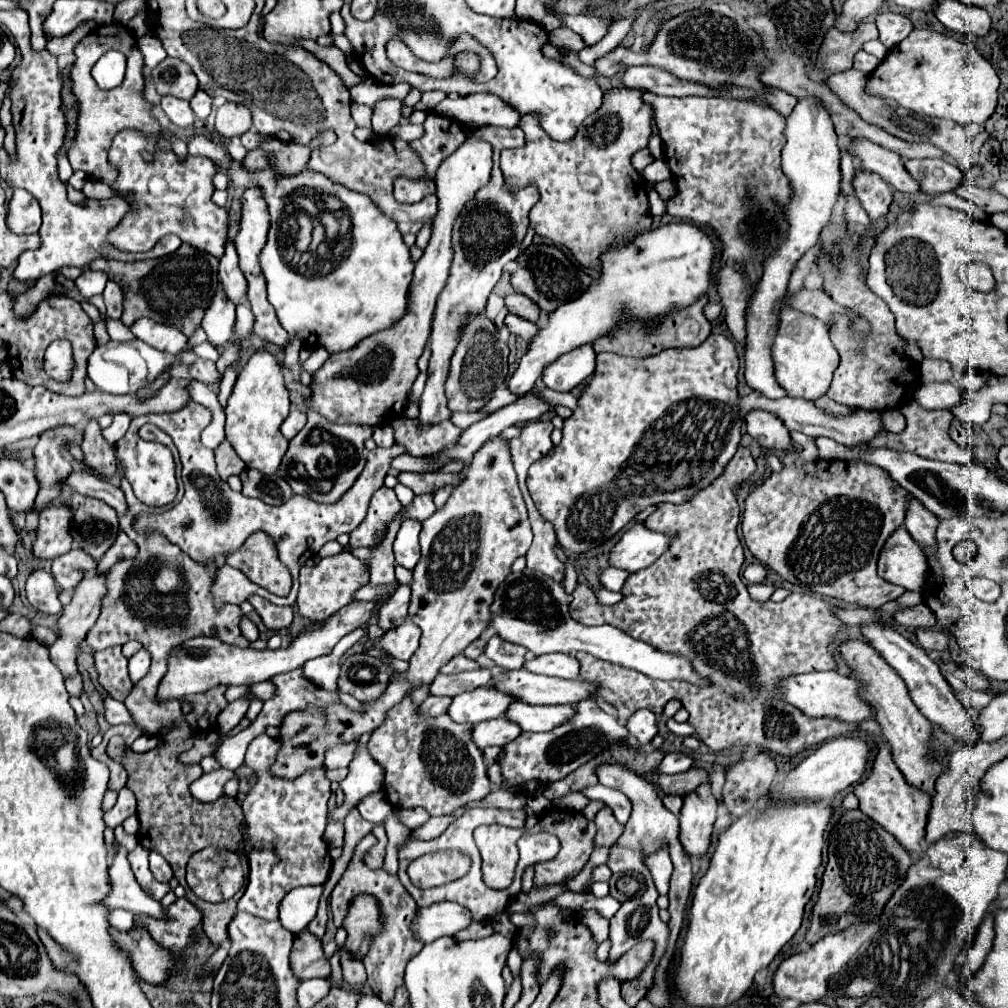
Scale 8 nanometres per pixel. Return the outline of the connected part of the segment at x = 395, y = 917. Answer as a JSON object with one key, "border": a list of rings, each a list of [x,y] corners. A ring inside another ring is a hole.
{"border":[[[368,833],[354,847],[354,855],[350,859],[350,865],[344,871],[342,879],[336,883],[336,887],[334,887],[334,891],[330,895],[330,911],[332,911],[332,917],[334,917],[334,925],[336,927],[342,927],[344,917],[348,913],[348,903],[356,895],[372,895],[376,899],[376,903],[380,907],[380,931],[374,933],[374,937],[370,939],[370,951],[364,957],[364,965],[366,965],[366,971],[368,971],[368,985],[370,985],[370,989],[382,1001],[386,1001],[386,1005],[390,1005],[390,1001],[394,999],[396,989],[404,985],[404,969],[406,969],[408,961],[422,949],[422,943],[418,943],[414,939],[412,931],[410,931],[412,915],[416,913],[418,905],[408,895],[408,891],[402,887],[402,883],[398,881],[398,877],[392,877],[386,871],[382,871],[382,869],[372,871],[362,861],[364,851],[370,849],[374,843],[376,843],[374,835]]]}

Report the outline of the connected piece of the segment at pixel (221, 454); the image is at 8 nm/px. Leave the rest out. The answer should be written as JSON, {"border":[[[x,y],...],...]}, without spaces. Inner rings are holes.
{"border":[[[224,439],[220,443],[220,447],[214,451],[216,455],[216,465],[218,465],[218,473],[220,477],[226,481],[230,475],[240,475],[246,469],[246,463],[238,459],[236,451],[232,451],[232,445]]]}

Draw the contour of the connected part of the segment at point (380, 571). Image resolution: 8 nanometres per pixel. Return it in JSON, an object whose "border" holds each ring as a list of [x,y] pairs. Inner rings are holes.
{"border":[[[395,517],[391,523],[386,539],[380,547],[372,549],[361,547],[351,549],[352,554],[369,564],[370,585],[398,585],[398,579],[394,575],[394,555],[392,555],[392,543],[396,538],[396,533],[400,529],[402,520]]]}

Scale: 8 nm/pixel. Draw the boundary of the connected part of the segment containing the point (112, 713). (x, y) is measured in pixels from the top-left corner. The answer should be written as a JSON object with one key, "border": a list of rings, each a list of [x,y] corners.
{"border":[[[110,695],[104,697],[104,717],[110,725],[132,723],[132,717],[128,715],[128,709],[124,707],[124,703],[116,701],[116,699],[110,699]]]}

